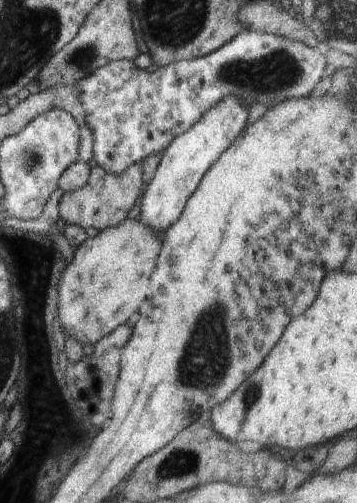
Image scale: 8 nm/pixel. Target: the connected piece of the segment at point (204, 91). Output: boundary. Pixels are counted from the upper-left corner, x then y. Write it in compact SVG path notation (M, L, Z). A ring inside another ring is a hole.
M247 30L206 56L179 60L159 67L153 73L147 72L147 68L139 68L129 60L112 61L79 80L75 87L86 124L94 137L93 158L97 166L110 174L123 174L133 164L143 161L149 155L163 152L177 135L191 128L208 109L225 96L237 96L249 105L269 105L291 97L305 97L313 91L313 87L319 85L327 67L327 56L321 47L312 48L283 36Z

